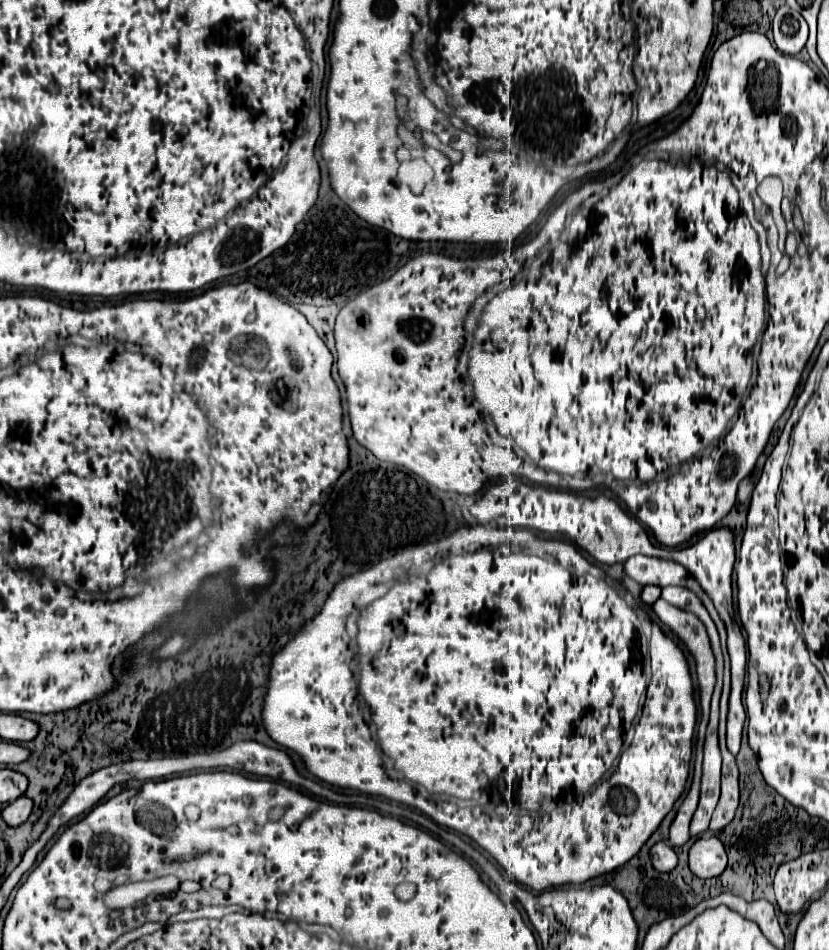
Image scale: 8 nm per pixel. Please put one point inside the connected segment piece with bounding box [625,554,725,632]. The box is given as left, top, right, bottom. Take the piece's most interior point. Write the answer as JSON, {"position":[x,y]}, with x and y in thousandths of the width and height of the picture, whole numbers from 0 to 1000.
{"position":[779,600]}

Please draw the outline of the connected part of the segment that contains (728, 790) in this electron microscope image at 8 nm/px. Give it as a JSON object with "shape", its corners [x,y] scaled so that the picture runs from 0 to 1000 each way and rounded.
{"shape":[[[870,779],[870,792],[872,792],[872,823],[870,823],[870,840],[855,869],[855,874],[860,876],[872,874],[887,861],[891,848],[891,808],[887,796],[877,789],[872,779]]]}

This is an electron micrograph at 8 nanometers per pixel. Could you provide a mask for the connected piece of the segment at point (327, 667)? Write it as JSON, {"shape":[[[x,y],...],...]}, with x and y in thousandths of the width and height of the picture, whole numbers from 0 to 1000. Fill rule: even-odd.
{"shape":[[[584,553],[560,554],[528,569],[503,572],[491,575],[491,577],[484,577],[474,585],[462,587],[455,594],[438,598],[428,606],[409,611],[399,621],[399,625],[394,627],[387,644],[380,646],[373,655],[368,655],[368,659],[341,682],[337,682],[327,695],[322,731],[317,735],[317,747],[315,747],[315,758],[317,758],[320,771],[337,785],[353,789],[366,800],[368,808],[378,817],[382,817],[384,821],[394,823],[404,829],[429,832],[484,844],[495,851],[508,853],[511,858],[525,863],[527,867],[542,869],[542,872],[551,874],[554,878],[566,880],[571,886],[575,886],[592,901],[607,917],[614,920],[614,924],[619,928],[626,928],[626,931],[641,935],[643,939],[655,939],[655,937],[662,937],[669,933],[682,933],[682,931],[706,931],[725,920],[744,916],[747,912],[752,912],[754,907],[759,907],[764,901],[771,899],[771,895],[785,882],[785,878],[795,872],[795,867],[811,867],[818,851],[831,832],[835,822],[835,813],[831,817],[831,802],[834,802],[834,789],[836,789],[836,771],[838,771],[838,760],[843,760],[844,755],[844,748],[841,749],[841,741],[838,741],[838,722],[836,722],[836,715],[840,715],[841,719],[840,698],[834,688],[828,689],[826,693],[824,682],[809,669],[805,669],[802,665],[788,665],[785,674],[783,674],[783,693],[785,693],[788,712],[785,712],[785,718],[780,718],[780,712],[778,712],[776,699],[773,699],[776,686],[773,686],[773,678],[768,674],[771,651],[762,640],[761,633],[753,628],[749,629],[743,619],[738,617],[739,615],[730,609],[729,602],[717,593],[709,591],[700,580],[697,581],[694,574],[680,569],[683,568],[677,566],[654,565],[637,557]],[[513,593],[525,594],[516,601],[513,599],[497,601]],[[460,613],[473,617],[462,629],[455,629],[452,634],[448,634],[445,638],[438,640],[438,644],[431,653],[432,685],[423,685],[428,689],[426,697],[421,693],[421,684],[419,684],[414,653],[428,644],[429,624],[433,624],[438,617]],[[428,731],[432,733],[433,741],[439,741],[435,747],[437,755],[438,746],[448,745],[449,757],[444,761],[448,771],[435,756],[433,743],[428,741],[428,735],[426,735]],[[771,743],[773,743],[776,752],[773,752],[773,760],[766,766],[766,777],[764,777],[761,785],[754,792],[749,792],[752,768],[758,768],[764,764]],[[450,766],[455,767],[455,787],[458,796],[460,794],[469,796],[476,802],[476,808],[491,821],[496,821],[496,825],[464,819],[460,800],[452,796],[454,779],[450,779]]]}

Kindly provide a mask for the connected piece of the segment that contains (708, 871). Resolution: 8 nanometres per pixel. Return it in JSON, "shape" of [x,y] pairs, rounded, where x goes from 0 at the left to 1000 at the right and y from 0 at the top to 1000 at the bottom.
{"shape":[[[862,880],[841,884],[831,895],[831,914],[838,922],[853,926],[867,922],[877,912],[877,897],[872,886]]]}

